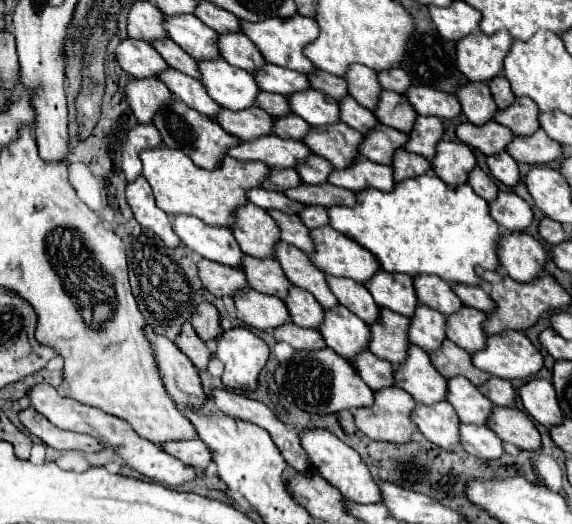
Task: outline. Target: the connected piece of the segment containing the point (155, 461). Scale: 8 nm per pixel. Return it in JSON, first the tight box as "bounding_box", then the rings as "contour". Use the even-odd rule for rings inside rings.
{"bounding_box":[26,384,196,488],"contour":[[[36,384],[26,392],[28,398],[28,406],[36,412],[40,412],[42,416],[46,416],[54,426],[62,428],[62,430],[74,430],[74,432],[84,432],[84,434],[94,434],[98,438],[106,438],[106,442],[110,442],[110,448],[114,452],[118,452],[128,466],[132,466],[134,470],[138,470],[142,476],[146,476],[152,482],[158,482],[162,486],[168,488],[178,488],[184,486],[188,482],[192,482],[196,478],[196,468],[186,466],[182,462],[178,462],[174,456],[166,454],[160,446],[140,438],[138,434],[134,434],[132,426],[122,422],[120,418],[102,414],[102,410],[94,410],[92,406],[84,406],[80,402],[72,402],[70,398],[64,398],[56,392],[56,388],[52,388],[50,384]]]}

